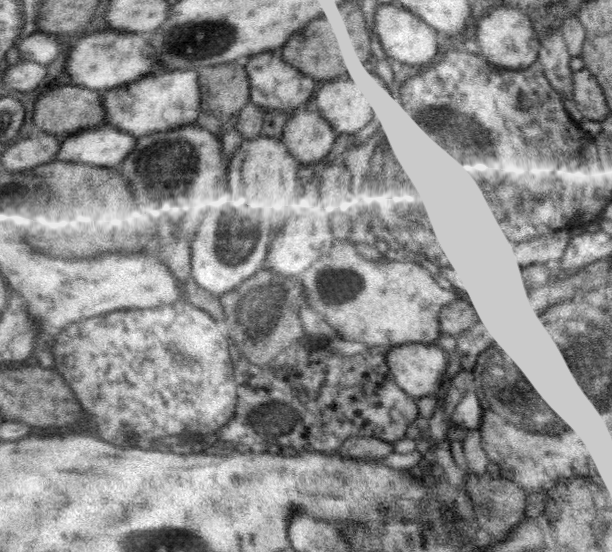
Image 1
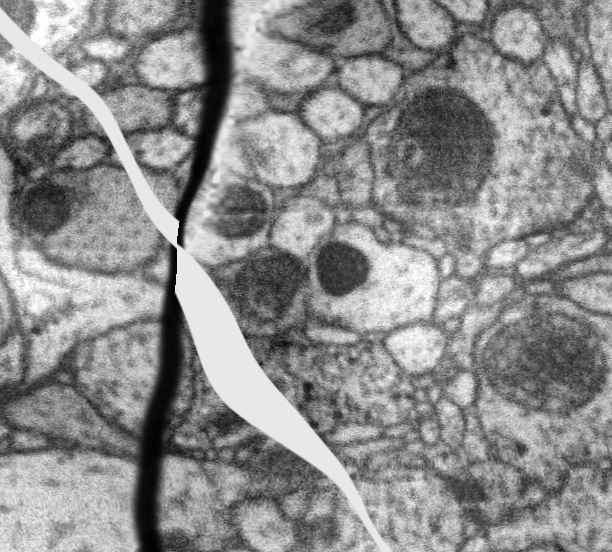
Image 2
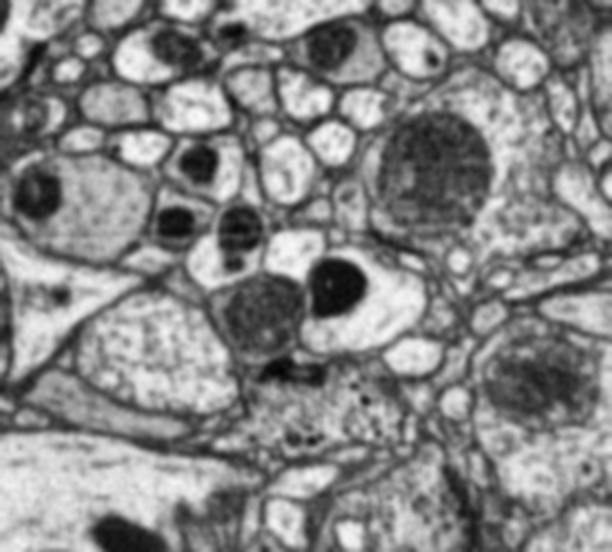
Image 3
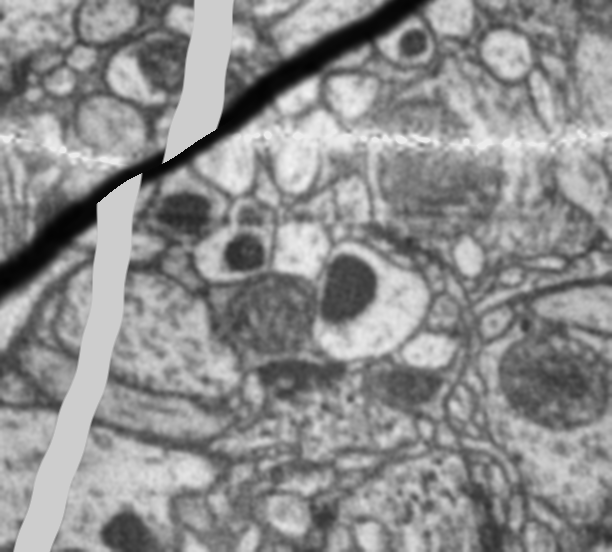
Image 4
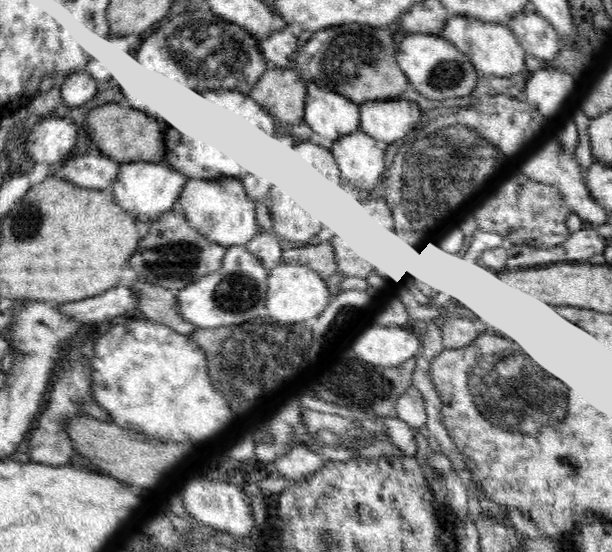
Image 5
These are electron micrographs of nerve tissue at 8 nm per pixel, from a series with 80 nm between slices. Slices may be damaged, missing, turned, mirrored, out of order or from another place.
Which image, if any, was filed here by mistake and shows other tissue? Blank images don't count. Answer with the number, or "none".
none

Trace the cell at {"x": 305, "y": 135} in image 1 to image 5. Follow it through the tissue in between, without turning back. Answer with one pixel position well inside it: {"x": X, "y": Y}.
{"x": 360, "y": 158}

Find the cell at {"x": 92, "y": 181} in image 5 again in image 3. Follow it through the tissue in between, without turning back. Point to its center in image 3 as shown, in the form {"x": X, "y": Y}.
{"x": 83, "y": 138}

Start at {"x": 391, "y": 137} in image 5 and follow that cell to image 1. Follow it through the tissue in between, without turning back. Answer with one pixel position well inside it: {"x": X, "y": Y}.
{"x": 349, "y": 105}

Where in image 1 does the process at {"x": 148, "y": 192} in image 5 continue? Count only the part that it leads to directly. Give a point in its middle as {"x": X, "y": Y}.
{"x": 103, "y": 146}

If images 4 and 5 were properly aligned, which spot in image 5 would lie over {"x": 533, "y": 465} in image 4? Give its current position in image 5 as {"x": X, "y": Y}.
{"x": 492, "y": 472}

